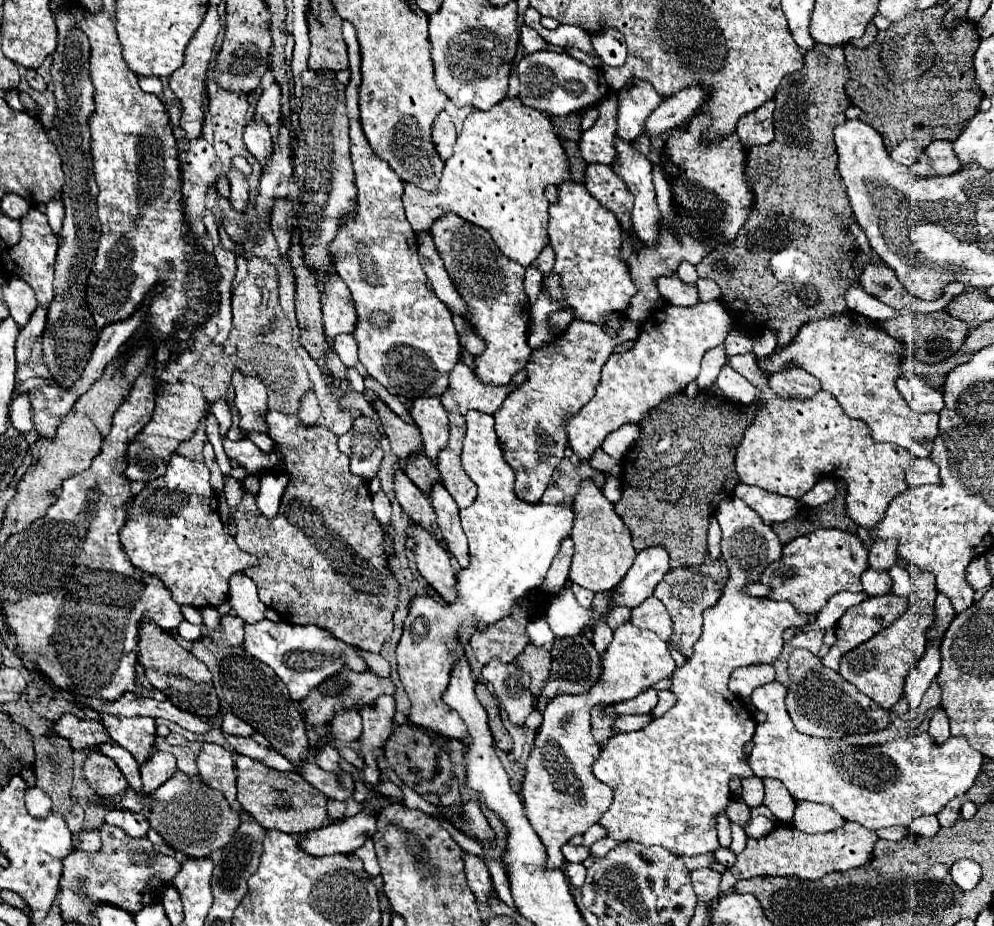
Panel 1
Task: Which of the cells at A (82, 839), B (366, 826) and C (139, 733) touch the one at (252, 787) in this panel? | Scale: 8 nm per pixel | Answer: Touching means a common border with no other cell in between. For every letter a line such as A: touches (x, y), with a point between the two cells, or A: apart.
A: apart
B: touches (317, 828)
C: apart

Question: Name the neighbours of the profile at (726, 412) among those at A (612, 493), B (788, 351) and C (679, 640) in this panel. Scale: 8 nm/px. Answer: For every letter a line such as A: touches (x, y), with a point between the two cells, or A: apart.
A: touches (621, 490)
B: apart
C: touches (686, 566)

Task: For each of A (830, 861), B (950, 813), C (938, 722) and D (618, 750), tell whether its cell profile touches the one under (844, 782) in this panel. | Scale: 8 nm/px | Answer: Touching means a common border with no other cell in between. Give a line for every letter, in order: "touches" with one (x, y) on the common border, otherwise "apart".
A: touches (861, 825)
B: touches (949, 802)
C: touches (935, 742)
D: touches (750, 767)

